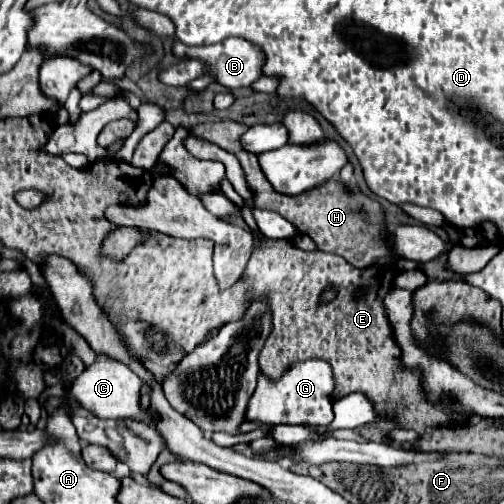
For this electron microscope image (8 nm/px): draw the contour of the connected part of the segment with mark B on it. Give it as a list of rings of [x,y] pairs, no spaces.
[[[231,37],[219,45],[207,45],[207,47],[189,47],[189,45],[183,45],[179,41],[175,41],[173,45],[173,51],[177,57],[191,57],[191,59],[199,59],[206,65],[208,72],[203,76],[189,83],[189,89],[193,93],[201,93],[212,82],[217,82],[229,90],[233,90],[239,87],[247,87],[251,83],[255,83],[261,75],[263,75],[263,61],[267,59],[263,55],[263,49],[259,49],[259,45],[243,39],[243,37]]]

